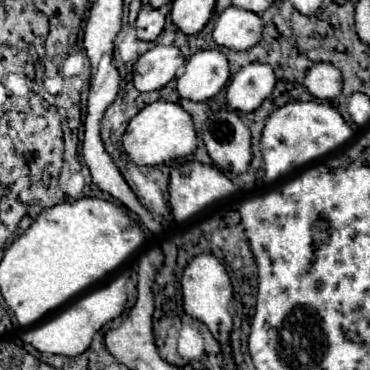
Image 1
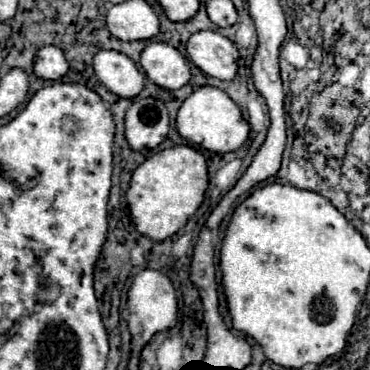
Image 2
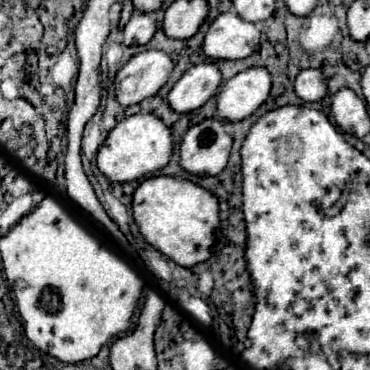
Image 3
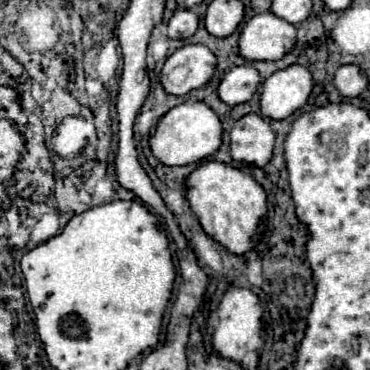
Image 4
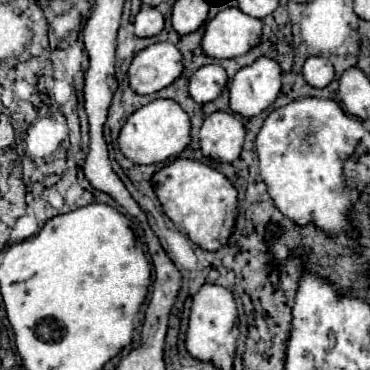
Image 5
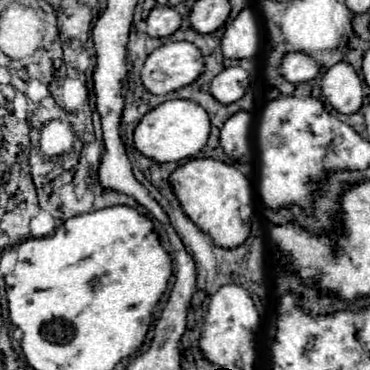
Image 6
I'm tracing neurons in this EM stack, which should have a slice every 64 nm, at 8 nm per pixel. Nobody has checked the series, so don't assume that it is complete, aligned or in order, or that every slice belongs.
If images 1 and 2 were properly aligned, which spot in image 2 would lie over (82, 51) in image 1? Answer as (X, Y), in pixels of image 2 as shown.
(286, 41)

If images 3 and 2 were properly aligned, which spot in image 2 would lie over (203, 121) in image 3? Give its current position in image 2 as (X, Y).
(155, 97)

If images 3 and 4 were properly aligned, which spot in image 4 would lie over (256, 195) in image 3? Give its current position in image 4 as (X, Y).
(303, 190)

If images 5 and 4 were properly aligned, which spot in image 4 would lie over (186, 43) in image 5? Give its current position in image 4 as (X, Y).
(218, 45)

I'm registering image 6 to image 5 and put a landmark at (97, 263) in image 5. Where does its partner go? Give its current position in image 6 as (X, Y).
(116, 264)

